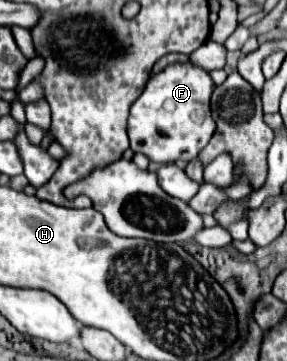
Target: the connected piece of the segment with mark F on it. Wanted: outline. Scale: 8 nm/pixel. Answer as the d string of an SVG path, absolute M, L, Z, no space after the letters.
M170 64L160 74L152 76L140 94L140 98L130 106L128 116L128 138L134 152L142 152L148 160L166 164L184 160L194 160L200 150L210 142L214 134L214 120L210 116L210 94L214 82L210 74L202 68L188 64Z

